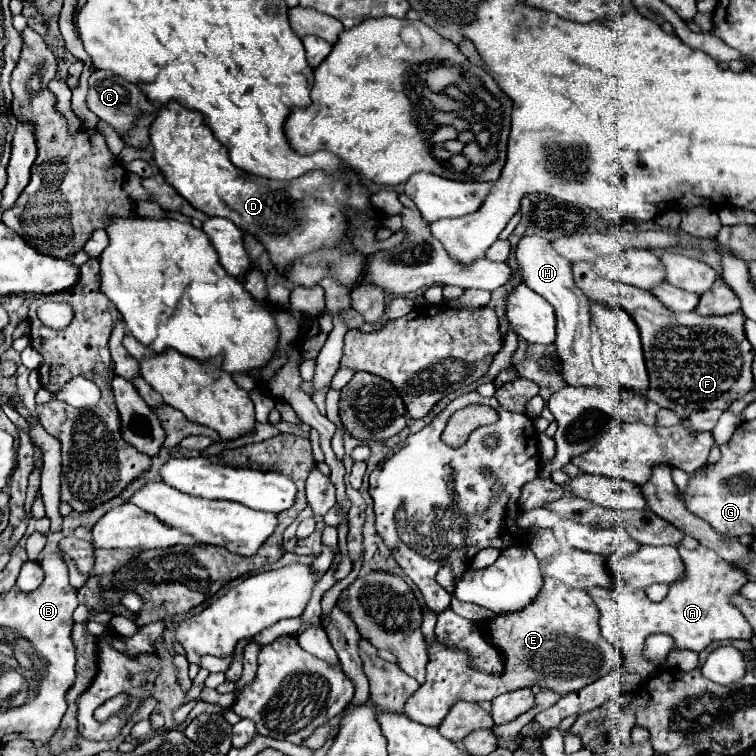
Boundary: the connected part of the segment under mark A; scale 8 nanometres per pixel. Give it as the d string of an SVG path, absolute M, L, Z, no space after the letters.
M682 544L676 548L686 564L686 576L684 580L676 582L676 586L670 586L668 596L662 602L648 600L644 590L636 590L632 586L588 590L600 612L602 636L616 644L624 654L622 672L638 674L642 678L656 674L656 666L644 656L644 642L650 634L668 634L674 638L676 650L692 650L698 654L714 640L750 640L752 636L752 628L744 620L744 614L730 600L730 596L736 594L748 578L744 578L744 574L738 570L732 570L732 566L710 548L698 546L694 550L686 550Z

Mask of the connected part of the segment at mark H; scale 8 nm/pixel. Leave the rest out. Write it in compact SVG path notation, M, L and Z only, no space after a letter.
M528 236L520 240L516 248L516 258L520 262L524 282L540 294L544 300L548 300L554 306L558 326L556 326L556 356L560 360L560 376L568 386L600 386L598 374L594 372L592 360L590 360L590 312L588 312L588 298L584 292L574 284L572 278L572 262L562 258L544 238Z

